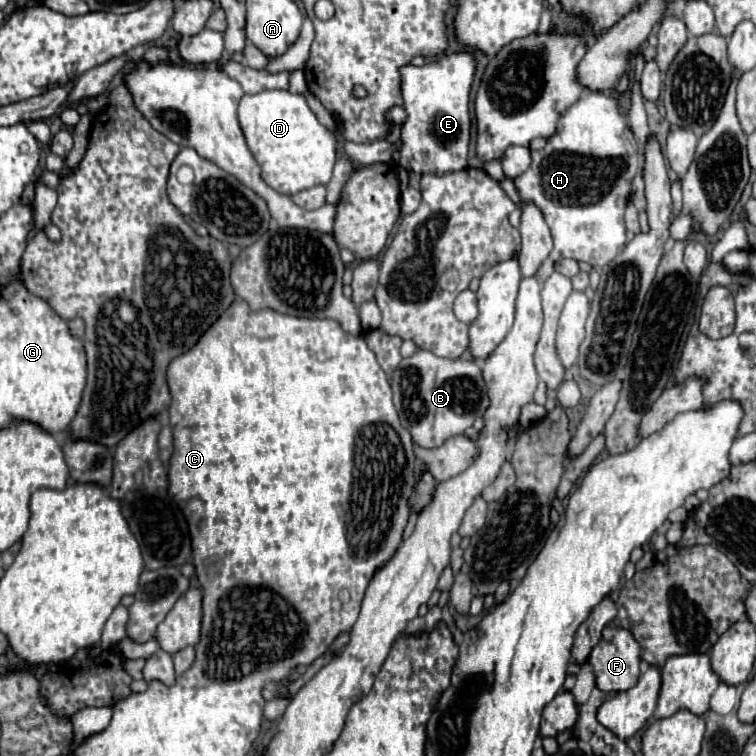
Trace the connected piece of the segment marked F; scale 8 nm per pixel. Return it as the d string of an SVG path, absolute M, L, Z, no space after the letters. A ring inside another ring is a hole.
M606 626L602 630L600 642L592 648L592 652L588 656L588 664L594 670L596 686L600 690L604 690L604 692L628 690L638 682L638 676L640 676L640 646L634 640L634 636L630 636L628 630L616 628L616 626Z

